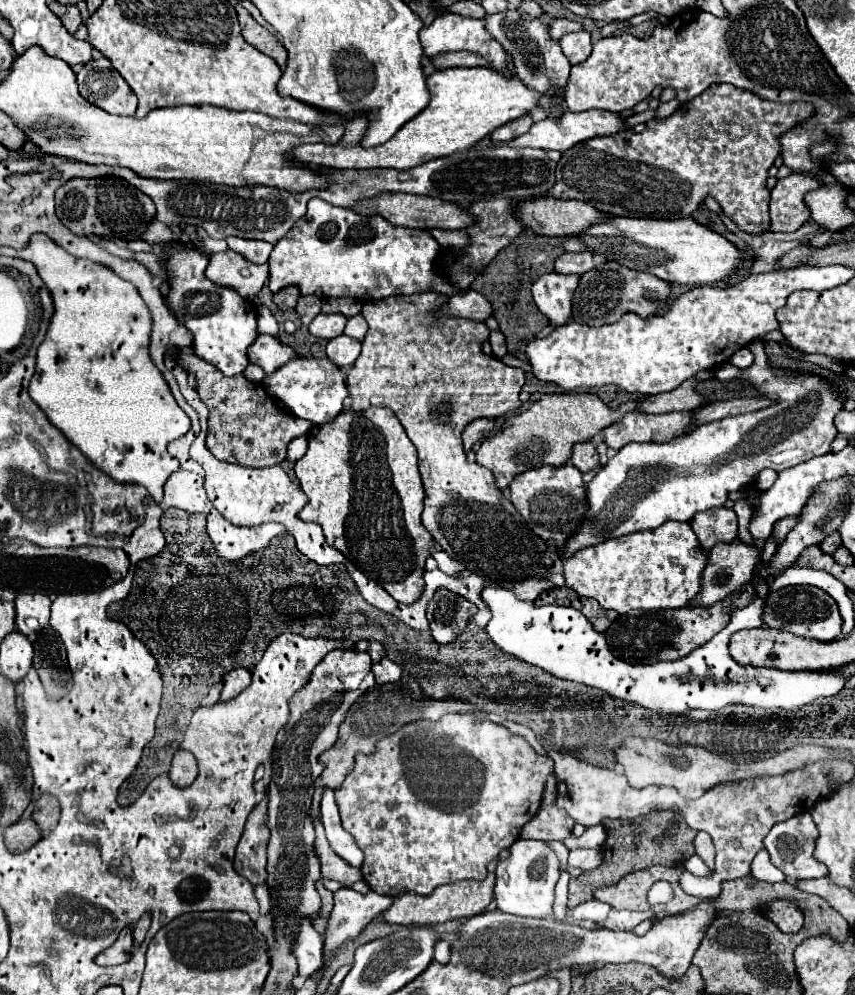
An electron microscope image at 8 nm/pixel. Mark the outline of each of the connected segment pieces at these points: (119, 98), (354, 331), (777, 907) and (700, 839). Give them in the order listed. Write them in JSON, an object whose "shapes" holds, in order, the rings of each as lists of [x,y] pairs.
{"shapes":[[[[106,57],[88,61],[78,71],[78,87],[86,101],[112,115],[132,117],[136,113],[136,95]]],[[[354,315],[354,317],[348,317],[343,333],[356,340],[363,340],[366,331],[368,331],[368,323],[364,321],[364,317]]],[[[774,901],[770,907],[766,907],[766,915],[784,933],[796,933],[802,927],[802,911],[798,911],[798,907],[794,907],[794,903]]],[[[700,831],[700,833],[696,835],[696,839],[694,839],[694,847],[696,847],[696,855],[702,857],[702,861],[704,861],[710,869],[714,869],[714,845],[712,845],[710,835],[704,833],[704,831]]]]}

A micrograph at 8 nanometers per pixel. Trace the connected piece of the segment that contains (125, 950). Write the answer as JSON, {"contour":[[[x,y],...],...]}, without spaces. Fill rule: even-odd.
{"contour":[[[124,929],[118,939],[114,941],[114,945],[106,951],[102,951],[98,957],[96,957],[96,963],[102,965],[102,967],[108,967],[108,965],[120,965],[124,961],[130,959],[132,955],[132,929]]]}

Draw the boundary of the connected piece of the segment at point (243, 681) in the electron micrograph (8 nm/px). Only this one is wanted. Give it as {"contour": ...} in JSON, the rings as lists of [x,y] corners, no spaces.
{"contour":[[[240,667],[232,669],[230,673],[224,675],[224,689],[222,689],[222,701],[228,701],[236,697],[240,691],[244,691],[250,685],[250,671]]]}

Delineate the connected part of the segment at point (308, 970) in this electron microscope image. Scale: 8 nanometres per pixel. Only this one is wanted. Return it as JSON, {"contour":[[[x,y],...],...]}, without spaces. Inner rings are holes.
{"contour":[[[306,919],[306,923],[298,923],[292,951],[298,961],[300,977],[310,977],[322,967],[322,937],[312,927],[312,921]]]}

